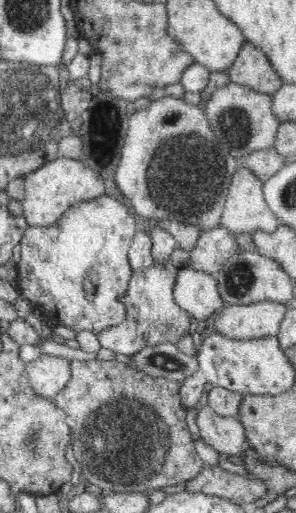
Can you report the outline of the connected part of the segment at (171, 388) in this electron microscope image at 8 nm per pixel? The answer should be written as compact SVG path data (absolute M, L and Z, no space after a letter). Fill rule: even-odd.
M74 359L69 363L70 380L54 401L73 423L73 453L89 485L92 482L92 486L100 486L104 492L132 493L146 482L146 474L154 476L162 472L158 478L162 478L164 486L188 481L203 471L206 464L195 450L186 423L186 407L179 395L181 383L146 373L140 378L138 371L116 360ZM124 386L132 386L134 390L144 388L142 400L148 406L134 400L106 404L122 396Z

